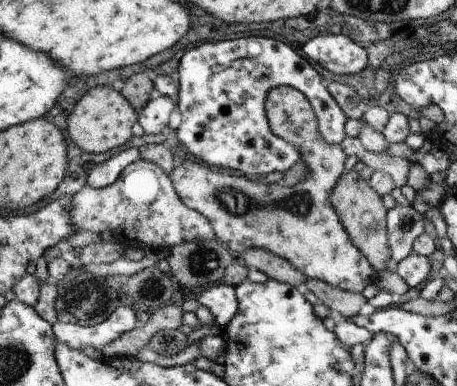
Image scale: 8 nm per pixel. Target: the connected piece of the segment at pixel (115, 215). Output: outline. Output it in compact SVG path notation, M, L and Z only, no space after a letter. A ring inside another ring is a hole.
M148 160L131 163L112 185L105 188L84 186L71 197L68 210L71 211L76 233L94 231L101 234L110 231L115 239L122 235L130 243L151 248L170 249L186 242L217 239L210 220L182 203L169 174Z

